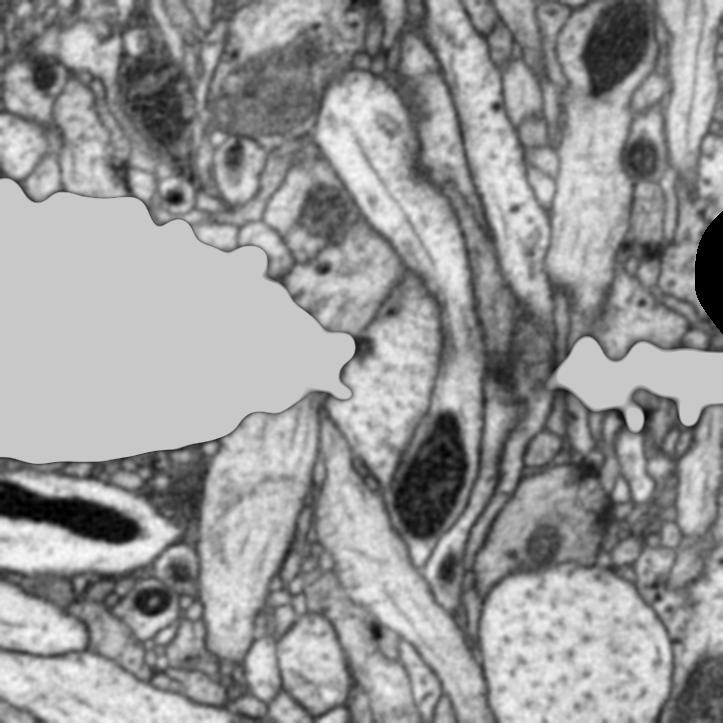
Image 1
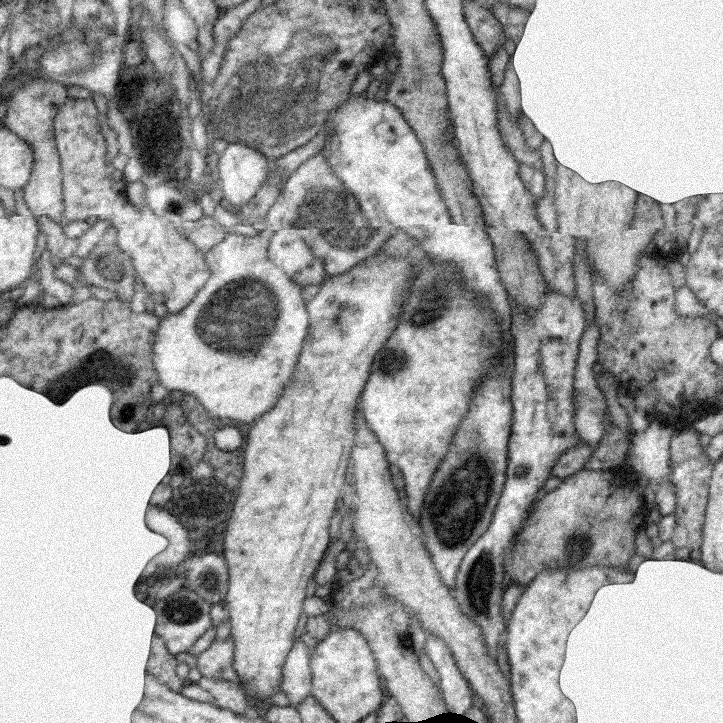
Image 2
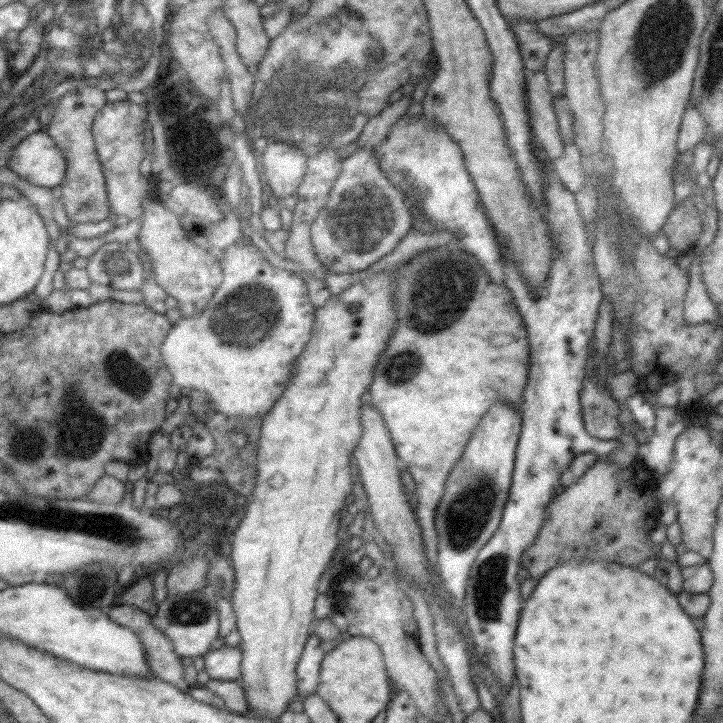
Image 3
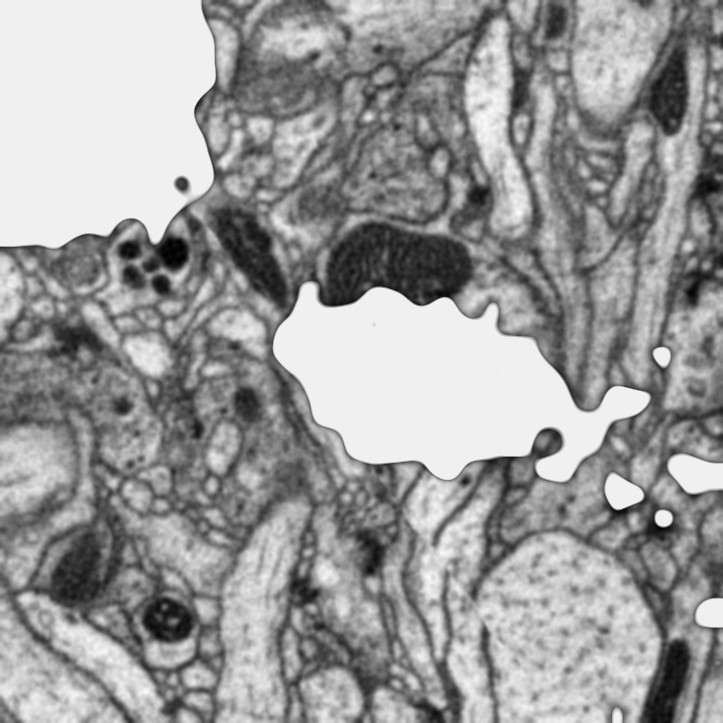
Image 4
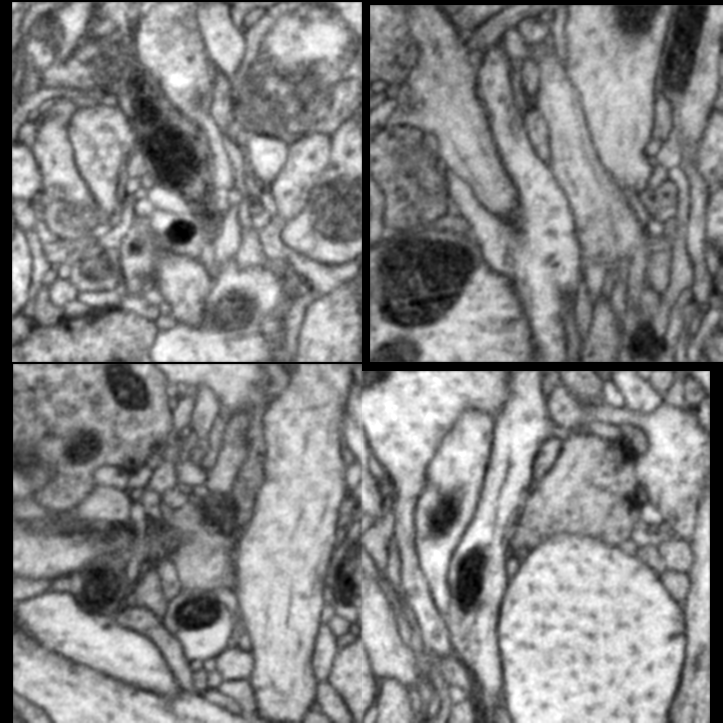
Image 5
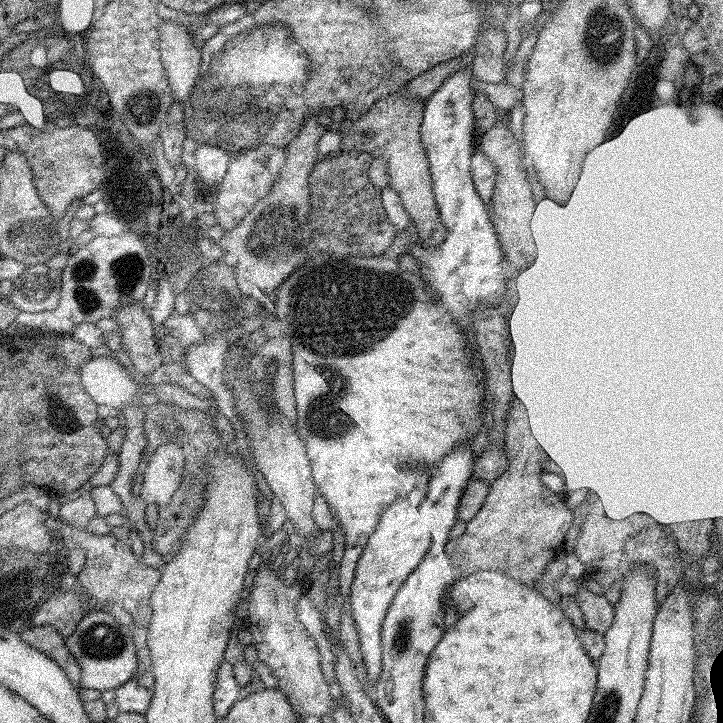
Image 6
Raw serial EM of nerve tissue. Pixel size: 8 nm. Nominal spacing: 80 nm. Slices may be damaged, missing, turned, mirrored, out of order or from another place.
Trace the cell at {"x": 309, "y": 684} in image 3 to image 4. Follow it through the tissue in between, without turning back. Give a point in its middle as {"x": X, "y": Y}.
{"x": 290, "y": 642}

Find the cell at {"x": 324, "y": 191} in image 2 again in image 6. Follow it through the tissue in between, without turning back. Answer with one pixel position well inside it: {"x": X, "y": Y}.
{"x": 269, "y": 244}

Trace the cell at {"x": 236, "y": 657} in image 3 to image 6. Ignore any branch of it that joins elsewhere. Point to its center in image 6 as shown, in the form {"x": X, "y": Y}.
{"x": 130, "y": 699}

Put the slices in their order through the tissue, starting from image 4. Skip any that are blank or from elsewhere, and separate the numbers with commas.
4, 6, 5, 3, 2, 1

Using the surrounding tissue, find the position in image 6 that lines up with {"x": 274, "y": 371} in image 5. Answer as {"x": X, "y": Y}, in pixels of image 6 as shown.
{"x": 207, "y": 410}

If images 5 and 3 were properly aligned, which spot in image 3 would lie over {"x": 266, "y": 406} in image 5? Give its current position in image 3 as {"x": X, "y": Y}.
{"x": 268, "y": 409}

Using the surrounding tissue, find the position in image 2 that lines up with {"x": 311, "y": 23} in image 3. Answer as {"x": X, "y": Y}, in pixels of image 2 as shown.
{"x": 271, "y": 21}

